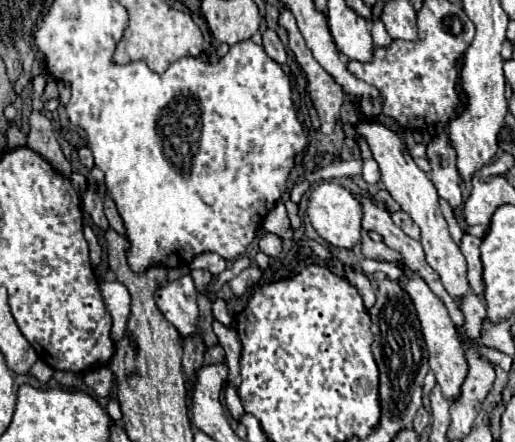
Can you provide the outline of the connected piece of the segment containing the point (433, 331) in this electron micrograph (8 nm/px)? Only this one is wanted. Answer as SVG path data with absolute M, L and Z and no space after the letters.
M398 261L398 265L404 271L404 275L398 279L398 283L412 297L416 315L418 315L420 325L422 325L422 335L424 335L426 349L428 349L428 355L430 355L430 369L434 371L436 381L442 387L444 397L446 399L456 399L458 393L460 393L460 385L462 385L462 381L468 373L468 363L464 359L464 349L462 349L458 337L456 337L456 329L454 329L454 325L448 317L448 311L444 309L444 303L432 293L432 289L428 289L428 283L418 273L412 273L402 261Z

